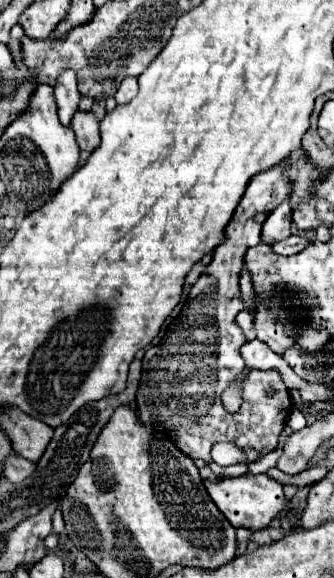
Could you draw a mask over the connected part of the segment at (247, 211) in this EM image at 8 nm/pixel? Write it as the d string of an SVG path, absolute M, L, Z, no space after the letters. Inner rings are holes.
M288 158L282 164L276 164L274 168L268 168L266 172L260 172L258 176L254 176L230 220L230 224L224 230L224 242L214 250L214 258L212 262L206 266L204 274L198 278L198 282L190 288L190 294L186 298L186 310L180 310L180 314L172 320L172 324L168 326L164 338L160 340L160 344L152 346L146 350L144 354L144 368L142 368L142 380L140 380L140 388L136 394L136 404L140 410L140 420L144 424L150 424L150 416L154 418L154 422L158 422L168 436L174 440L174 444L192 460L202 458L208 462L208 466L220 474L220 476L242 476L248 468L250 462L260 460L262 456L266 456L268 452L272 452L278 446L278 438L280 432L294 408L292 398L290 398L289 389L284 385L282 378L278 372L260 372L260 370L248 370L248 374L244 374L244 362L242 358L236 354L238 348L246 342L246 338L242 336L242 330L236 326L234 318L240 310L244 310L244 304L240 300L240 286L238 286L238 278L240 278L240 270L244 264L244 254L250 246L256 246L262 238L260 238L260 230L262 230L262 222L268 218L268 214L290 196L290 178L286 176L288 172ZM178 336L208 336L204 342L184 342L178 344ZM230 384L238 384L244 392L244 404L240 404L240 410L236 414L230 414L224 406L222 406L222 392L230 386ZM218 442L232 442L236 444L244 454L246 454L246 462L242 464L232 464L232 466L218 466L216 462L210 460L210 448Z

